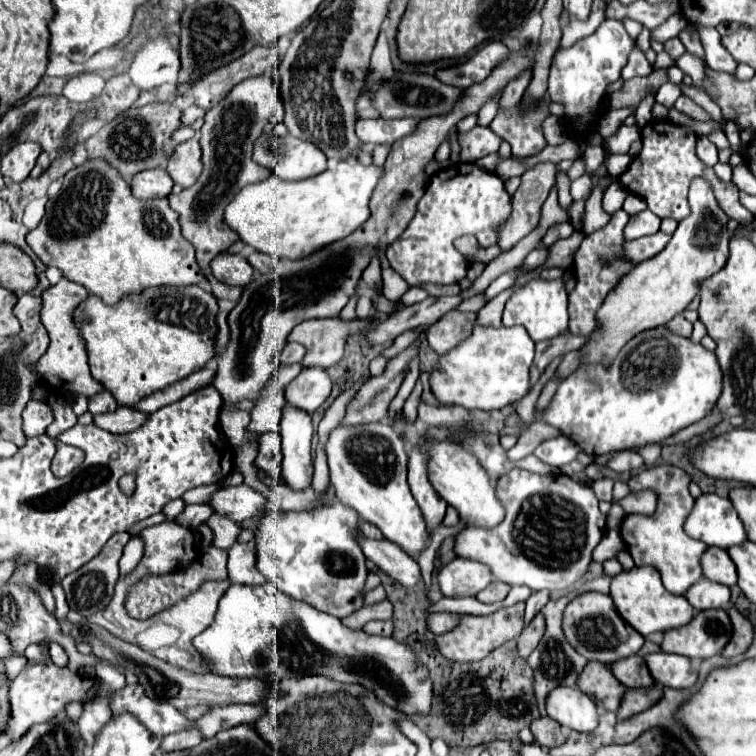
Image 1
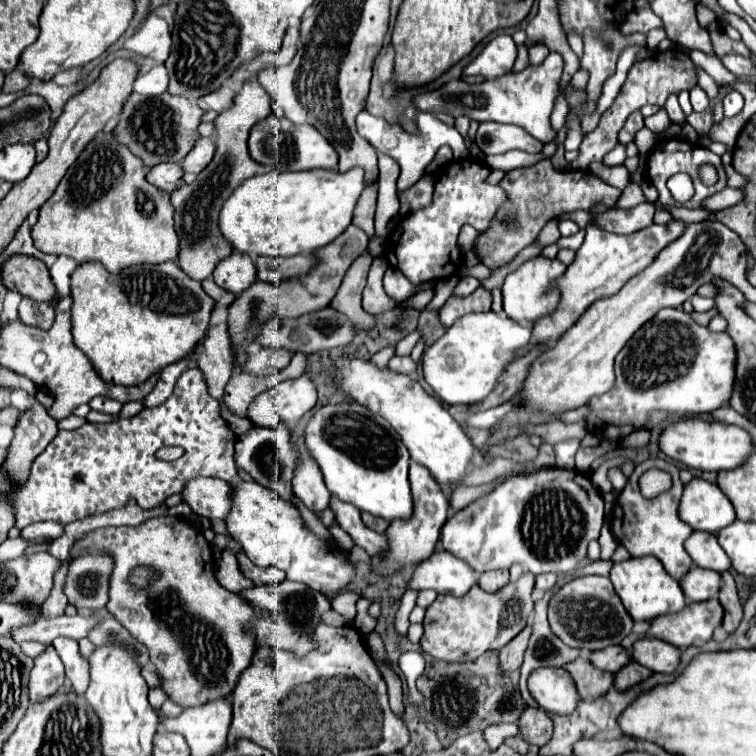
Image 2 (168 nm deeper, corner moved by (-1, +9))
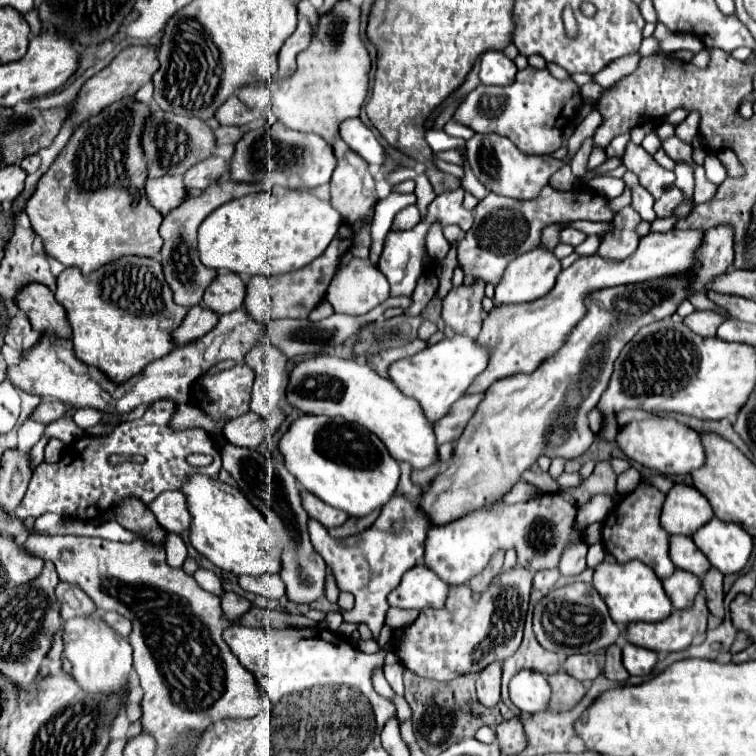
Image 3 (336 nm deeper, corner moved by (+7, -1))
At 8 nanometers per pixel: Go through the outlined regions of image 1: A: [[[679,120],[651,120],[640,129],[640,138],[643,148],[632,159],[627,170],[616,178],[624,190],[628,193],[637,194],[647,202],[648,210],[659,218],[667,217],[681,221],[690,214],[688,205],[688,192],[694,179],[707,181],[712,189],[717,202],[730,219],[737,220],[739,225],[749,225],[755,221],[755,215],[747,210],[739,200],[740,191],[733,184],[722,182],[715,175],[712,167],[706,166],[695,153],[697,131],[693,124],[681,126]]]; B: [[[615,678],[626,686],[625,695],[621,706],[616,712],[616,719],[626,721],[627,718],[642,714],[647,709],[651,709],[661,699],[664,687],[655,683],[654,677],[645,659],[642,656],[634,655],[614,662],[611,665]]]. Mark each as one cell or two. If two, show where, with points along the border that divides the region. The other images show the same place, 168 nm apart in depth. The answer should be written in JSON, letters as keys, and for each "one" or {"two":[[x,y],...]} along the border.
{"A":"one","B":{"two":[[656,683],[648,688],[628,689]]}}

